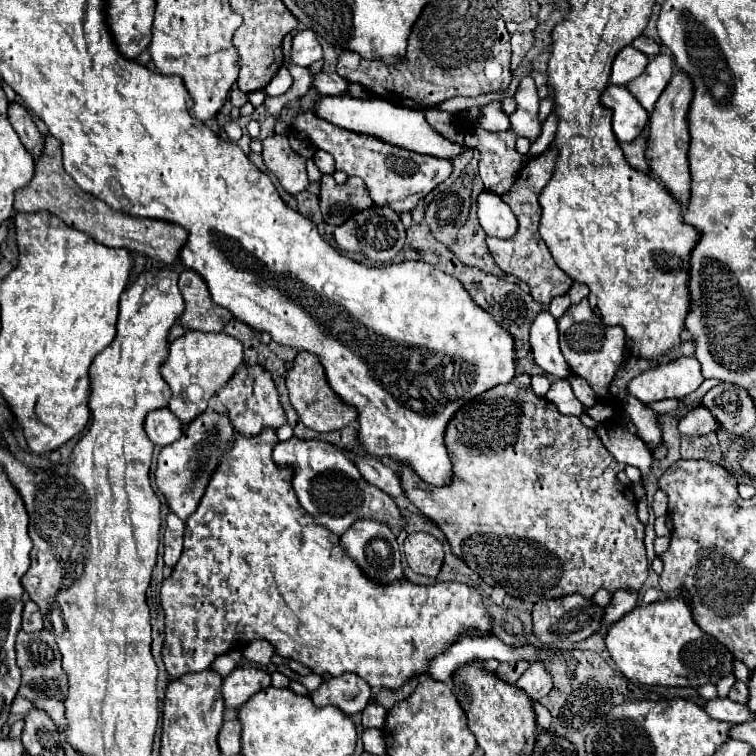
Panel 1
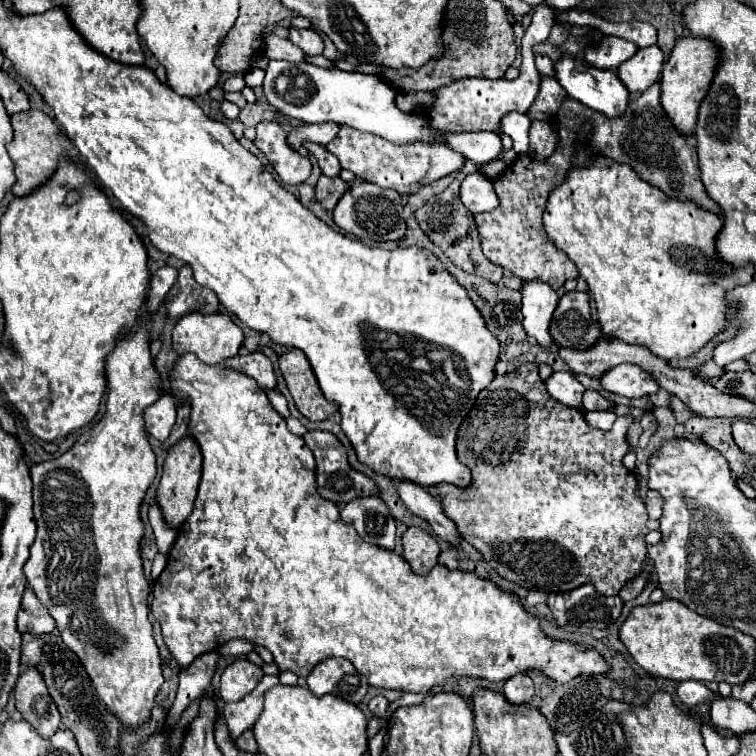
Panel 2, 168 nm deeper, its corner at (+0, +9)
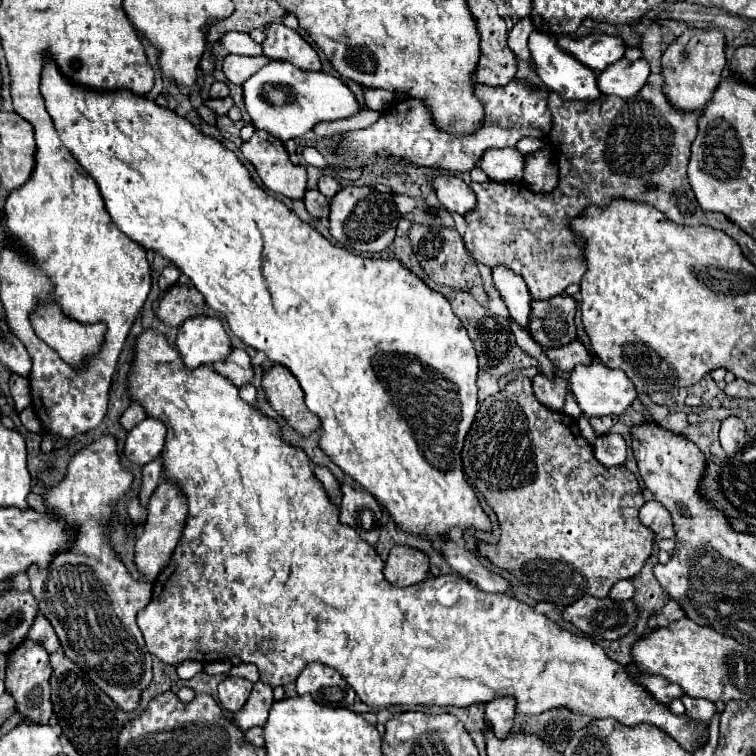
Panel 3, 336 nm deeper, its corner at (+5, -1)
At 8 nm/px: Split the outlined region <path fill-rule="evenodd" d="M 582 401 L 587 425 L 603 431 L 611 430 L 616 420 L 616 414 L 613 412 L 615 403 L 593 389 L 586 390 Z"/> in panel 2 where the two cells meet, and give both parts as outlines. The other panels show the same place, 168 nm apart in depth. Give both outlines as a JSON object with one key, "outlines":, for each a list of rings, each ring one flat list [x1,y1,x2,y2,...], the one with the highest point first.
{"outlines":[[[587,389,582,398,584,411,613,411,616,405,611,400,604,398,600,392]],[[584,411,584,417,588,426,595,429,609,431,616,420,615,412,609,411]]]}

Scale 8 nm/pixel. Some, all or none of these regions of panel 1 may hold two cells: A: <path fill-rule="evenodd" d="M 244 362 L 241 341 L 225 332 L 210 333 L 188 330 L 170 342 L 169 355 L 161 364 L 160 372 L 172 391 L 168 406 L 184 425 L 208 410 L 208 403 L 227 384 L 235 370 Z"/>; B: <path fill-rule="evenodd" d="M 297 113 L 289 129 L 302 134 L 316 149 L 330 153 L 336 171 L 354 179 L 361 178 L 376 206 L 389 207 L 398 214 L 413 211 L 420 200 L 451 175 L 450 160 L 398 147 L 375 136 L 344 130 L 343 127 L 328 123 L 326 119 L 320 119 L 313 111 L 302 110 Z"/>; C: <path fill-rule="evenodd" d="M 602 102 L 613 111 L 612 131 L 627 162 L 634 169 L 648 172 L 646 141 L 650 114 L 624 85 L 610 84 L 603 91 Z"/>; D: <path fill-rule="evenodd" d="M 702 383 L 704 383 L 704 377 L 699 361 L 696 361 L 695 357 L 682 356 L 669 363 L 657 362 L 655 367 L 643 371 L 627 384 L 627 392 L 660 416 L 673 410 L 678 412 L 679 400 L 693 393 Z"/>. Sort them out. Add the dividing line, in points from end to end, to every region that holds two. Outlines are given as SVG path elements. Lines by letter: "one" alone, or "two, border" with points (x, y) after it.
A: one
B: one
C: two, border (646, 128), (631, 142), (622, 142), (620, 144)
D: two, border (678, 400), (676, 398), (663, 398), (661, 400), (654, 400), (647, 405)

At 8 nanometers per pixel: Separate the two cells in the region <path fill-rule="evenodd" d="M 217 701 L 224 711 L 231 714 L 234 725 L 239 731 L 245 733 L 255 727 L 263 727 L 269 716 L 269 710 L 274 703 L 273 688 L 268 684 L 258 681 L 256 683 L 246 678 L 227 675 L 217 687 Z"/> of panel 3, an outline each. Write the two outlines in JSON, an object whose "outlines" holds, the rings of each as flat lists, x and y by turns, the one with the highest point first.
{"outlines":[[[227,675,217,687,217,701,224,711,233,714,241,710,250,697,253,683,246,678]],[[262,681,253,683,250,697,242,709,231,715,234,725,243,733,255,727,263,727,274,701,271,686,262,683]]]}

